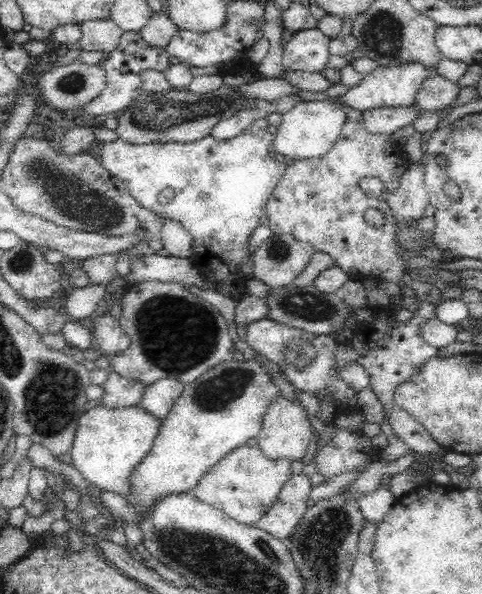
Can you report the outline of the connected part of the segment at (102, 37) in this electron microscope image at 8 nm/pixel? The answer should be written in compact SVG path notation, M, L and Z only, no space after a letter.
M110 18L88 20L80 25L80 47L83 51L102 51L106 55L116 49L124 30Z

